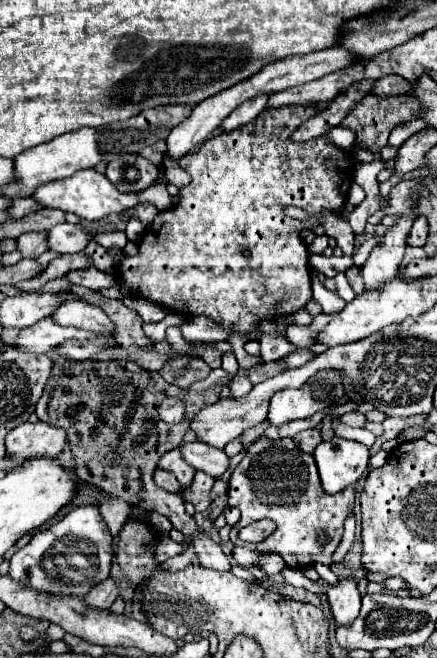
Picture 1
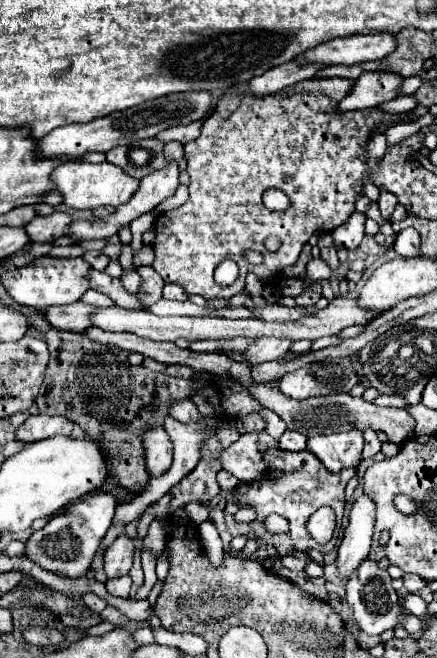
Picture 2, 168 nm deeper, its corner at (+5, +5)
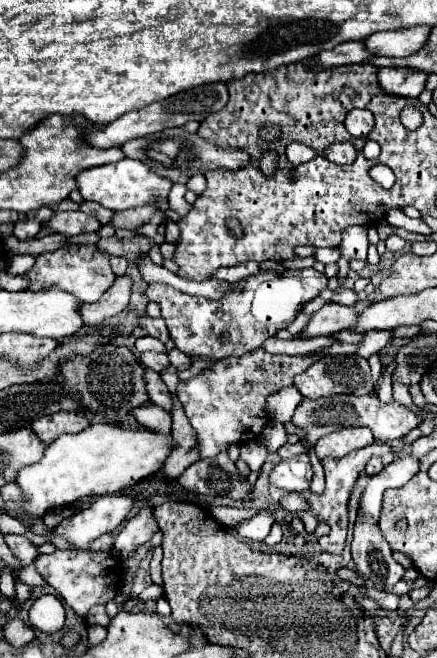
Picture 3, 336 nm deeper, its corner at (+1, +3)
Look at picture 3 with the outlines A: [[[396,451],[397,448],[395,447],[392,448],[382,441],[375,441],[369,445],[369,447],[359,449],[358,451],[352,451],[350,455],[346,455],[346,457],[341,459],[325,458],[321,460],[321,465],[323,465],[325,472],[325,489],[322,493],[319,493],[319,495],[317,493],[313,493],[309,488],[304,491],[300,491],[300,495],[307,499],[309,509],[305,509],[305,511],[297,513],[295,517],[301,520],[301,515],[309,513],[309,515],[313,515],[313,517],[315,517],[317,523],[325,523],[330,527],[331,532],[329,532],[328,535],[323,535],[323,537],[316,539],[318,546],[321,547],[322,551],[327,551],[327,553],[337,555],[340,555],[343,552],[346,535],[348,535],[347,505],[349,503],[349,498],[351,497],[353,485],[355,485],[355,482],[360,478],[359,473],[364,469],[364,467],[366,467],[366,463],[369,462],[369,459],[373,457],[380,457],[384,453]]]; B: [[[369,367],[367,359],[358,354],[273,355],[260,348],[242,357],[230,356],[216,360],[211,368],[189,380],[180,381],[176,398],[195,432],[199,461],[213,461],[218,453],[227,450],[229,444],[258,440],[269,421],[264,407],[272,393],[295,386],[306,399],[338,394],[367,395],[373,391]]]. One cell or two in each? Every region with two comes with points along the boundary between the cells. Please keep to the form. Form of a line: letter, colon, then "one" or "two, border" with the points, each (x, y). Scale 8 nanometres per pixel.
A: one
B: two, border (319, 355), (316, 360), (293, 379), (293, 385)

